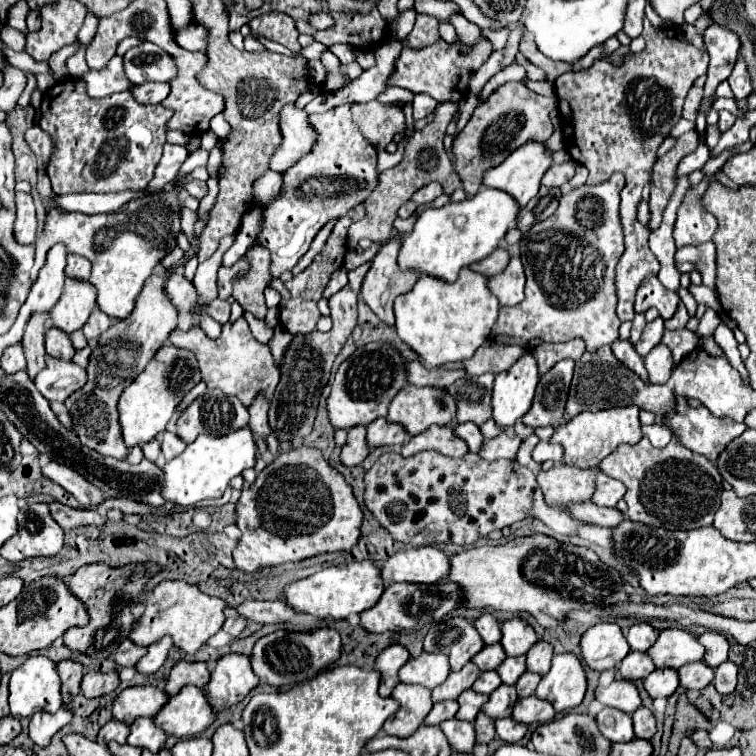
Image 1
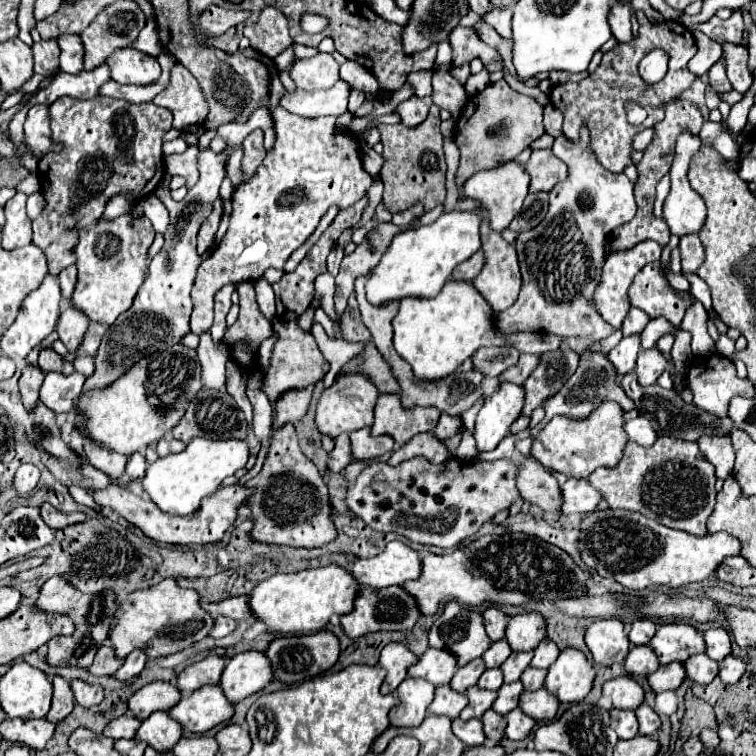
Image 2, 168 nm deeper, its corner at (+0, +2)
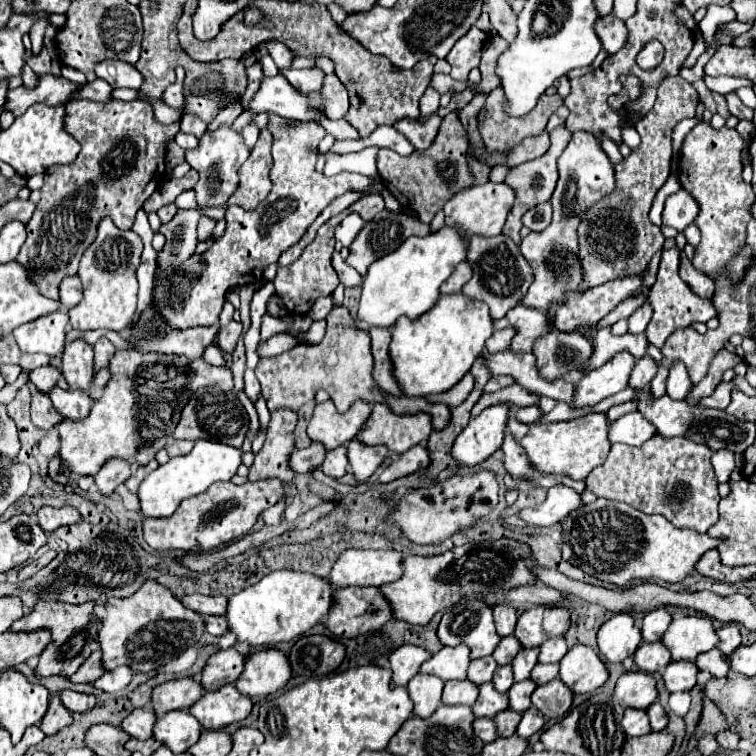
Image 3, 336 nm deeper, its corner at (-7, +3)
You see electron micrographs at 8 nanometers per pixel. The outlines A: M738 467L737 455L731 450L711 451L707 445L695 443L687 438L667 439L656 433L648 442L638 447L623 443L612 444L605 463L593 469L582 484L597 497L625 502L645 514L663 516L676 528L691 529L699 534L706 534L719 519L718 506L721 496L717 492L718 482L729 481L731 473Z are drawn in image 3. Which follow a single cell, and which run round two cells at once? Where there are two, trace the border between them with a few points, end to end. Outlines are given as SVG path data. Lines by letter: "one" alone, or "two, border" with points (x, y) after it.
A: two, border (713, 451), (711, 464), (718, 481)

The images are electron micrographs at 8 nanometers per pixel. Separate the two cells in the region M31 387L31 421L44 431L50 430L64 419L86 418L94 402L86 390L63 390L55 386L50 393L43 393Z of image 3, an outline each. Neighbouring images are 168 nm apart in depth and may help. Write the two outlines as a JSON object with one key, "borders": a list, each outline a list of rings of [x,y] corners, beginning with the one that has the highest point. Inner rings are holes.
{"borders":[[[[33,386],[31,387],[31,421],[36,427],[44,431],[50,430],[50,428],[55,427],[59,422],[63,421],[64,418],[54,410],[51,397],[48,393],[40,392]]],[[[55,386],[48,395],[51,397],[54,410],[62,418],[70,420],[86,418],[94,402],[88,391],[80,389],[63,390]]]]}

